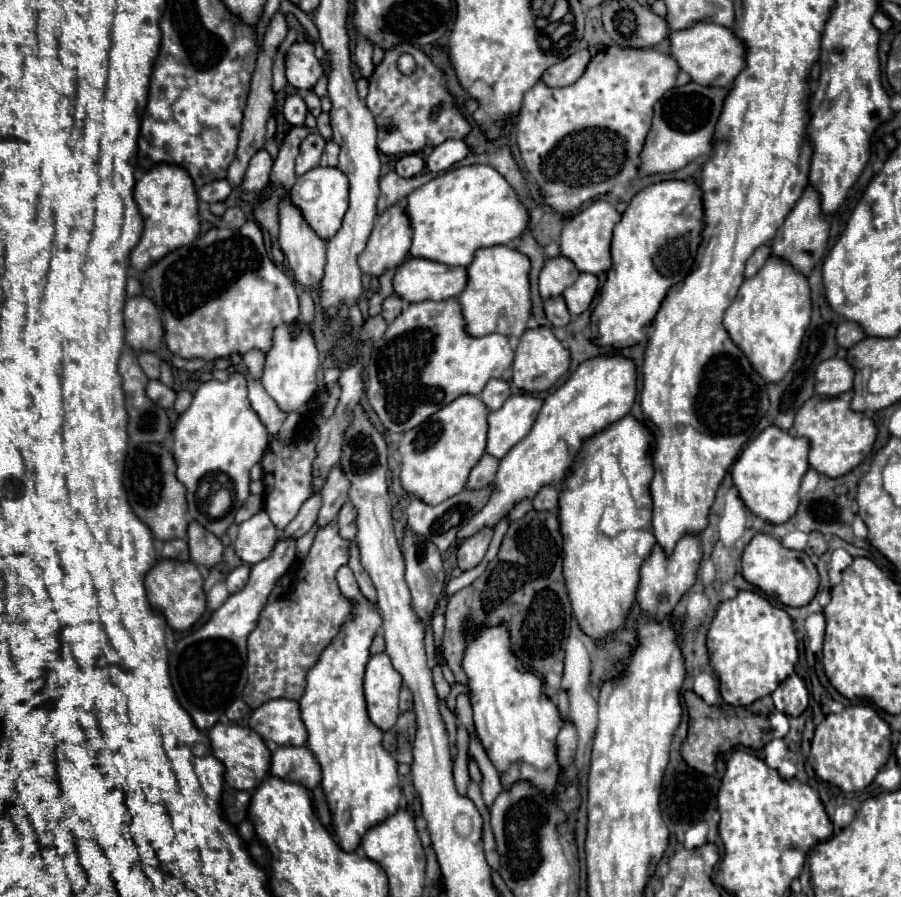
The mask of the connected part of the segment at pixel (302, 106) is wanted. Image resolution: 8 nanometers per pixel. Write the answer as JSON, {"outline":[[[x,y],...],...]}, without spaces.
{"outline":[[[300,95],[288,97],[284,101],[284,109],[282,111],[284,111],[284,117],[286,117],[286,121],[290,125],[304,125],[308,109],[306,109],[306,103],[304,103],[304,99]]]}

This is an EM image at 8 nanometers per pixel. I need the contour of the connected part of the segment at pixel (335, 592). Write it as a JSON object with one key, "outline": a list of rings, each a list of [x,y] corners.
{"outline":[[[336,521],[320,529],[292,591],[260,611],[258,625],[248,637],[248,683],[242,691],[242,699],[252,709],[270,699],[298,701],[304,693],[306,673],[316,665],[340,627],[354,619],[356,601],[344,597],[336,583],[334,565],[338,565],[338,539]]]}

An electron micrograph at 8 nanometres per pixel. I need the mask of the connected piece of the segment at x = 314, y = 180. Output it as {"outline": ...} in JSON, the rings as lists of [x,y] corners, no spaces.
{"outline":[[[314,167],[312,171],[300,175],[290,191],[290,203],[300,209],[306,223],[312,227],[312,231],[328,241],[336,235],[340,229],[342,217],[348,209],[348,177],[336,169],[336,167]]]}

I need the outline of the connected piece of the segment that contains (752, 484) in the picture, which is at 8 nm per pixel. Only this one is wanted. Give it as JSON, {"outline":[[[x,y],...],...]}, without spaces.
{"outline":[[[778,427],[764,429],[732,465],[732,483],[738,489],[742,503],[760,519],[780,525],[786,523],[798,509],[798,491],[804,473],[808,471],[808,441],[794,437]]]}

